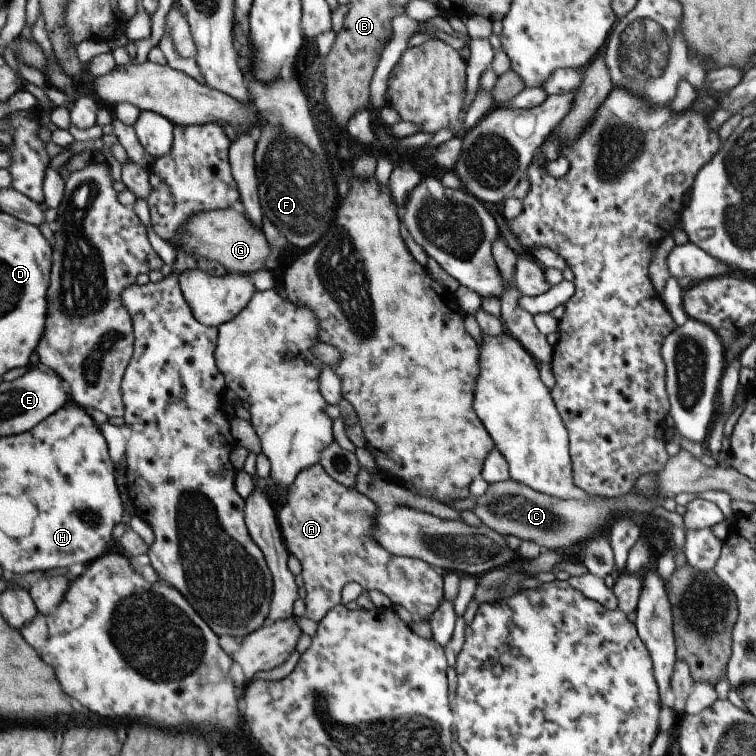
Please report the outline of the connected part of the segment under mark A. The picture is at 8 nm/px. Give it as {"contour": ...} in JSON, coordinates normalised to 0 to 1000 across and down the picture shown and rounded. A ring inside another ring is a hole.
{"contour":[[[422,611],[411,614],[409,619],[401,619],[385,638],[380,648],[380,664],[365,672],[365,690],[380,731],[390,737],[398,747],[397,759],[403,778],[401,796],[407,820],[421,825],[442,800],[450,799],[450,779],[462,770],[475,772],[483,782],[507,784],[517,802],[529,800],[542,813],[552,812],[557,819],[565,820],[581,802],[586,790],[586,758],[560,741],[520,735],[507,728],[493,714],[493,690],[500,673],[485,656],[468,647],[459,647],[440,635]]]}

